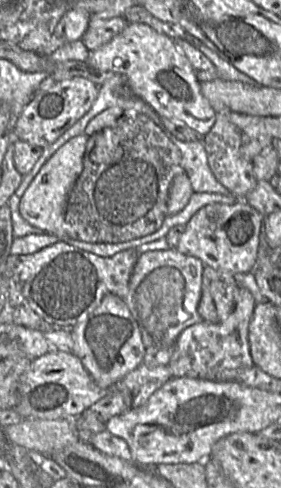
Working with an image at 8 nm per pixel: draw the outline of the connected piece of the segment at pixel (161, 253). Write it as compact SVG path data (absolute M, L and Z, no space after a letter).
M177 248L147 251L139 255L128 283L127 294L122 299L138 324L142 342L146 348L150 346L174 347L184 329L203 321L198 313L198 304L201 298L204 268L205 264L201 260L182 254Z

